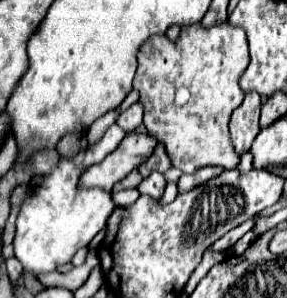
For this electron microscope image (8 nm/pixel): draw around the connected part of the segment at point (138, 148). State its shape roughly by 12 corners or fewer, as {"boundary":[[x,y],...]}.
{"boundary":[[128,134],[81,173],[79,187],[111,191],[151,155],[155,137]]}

